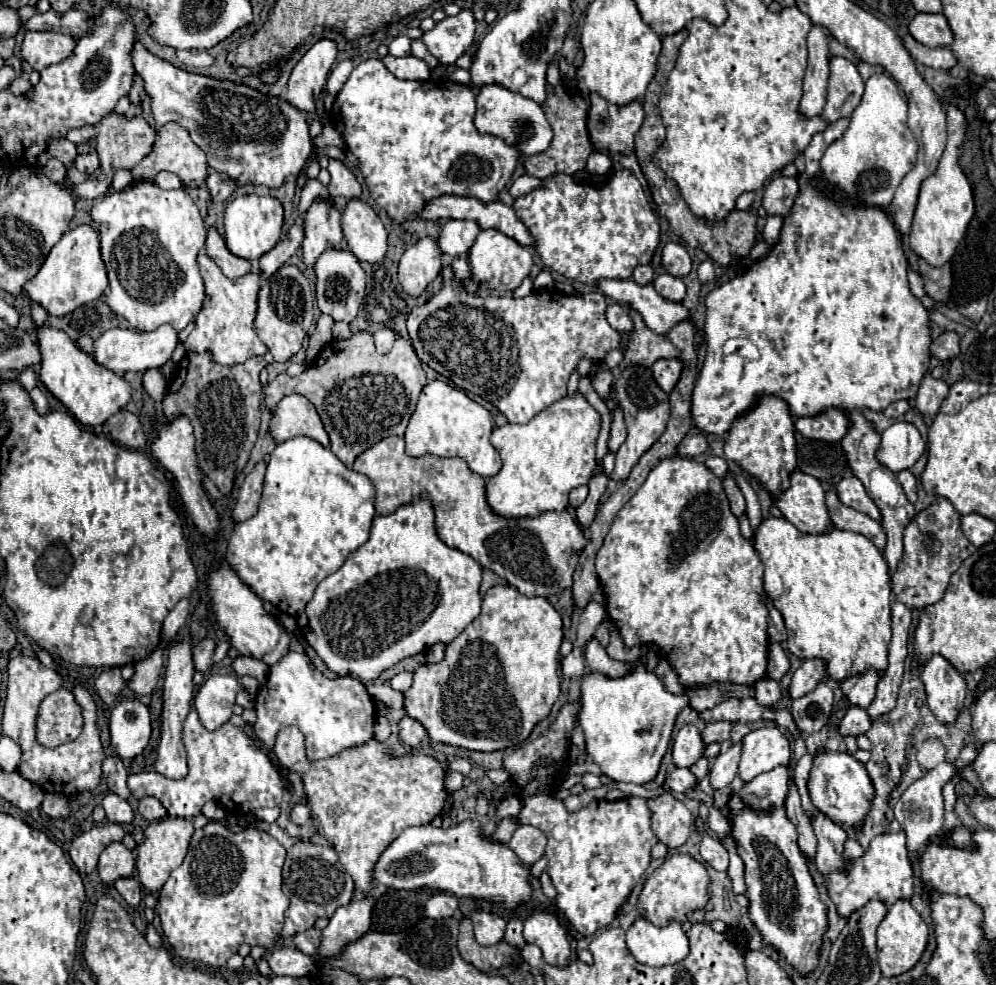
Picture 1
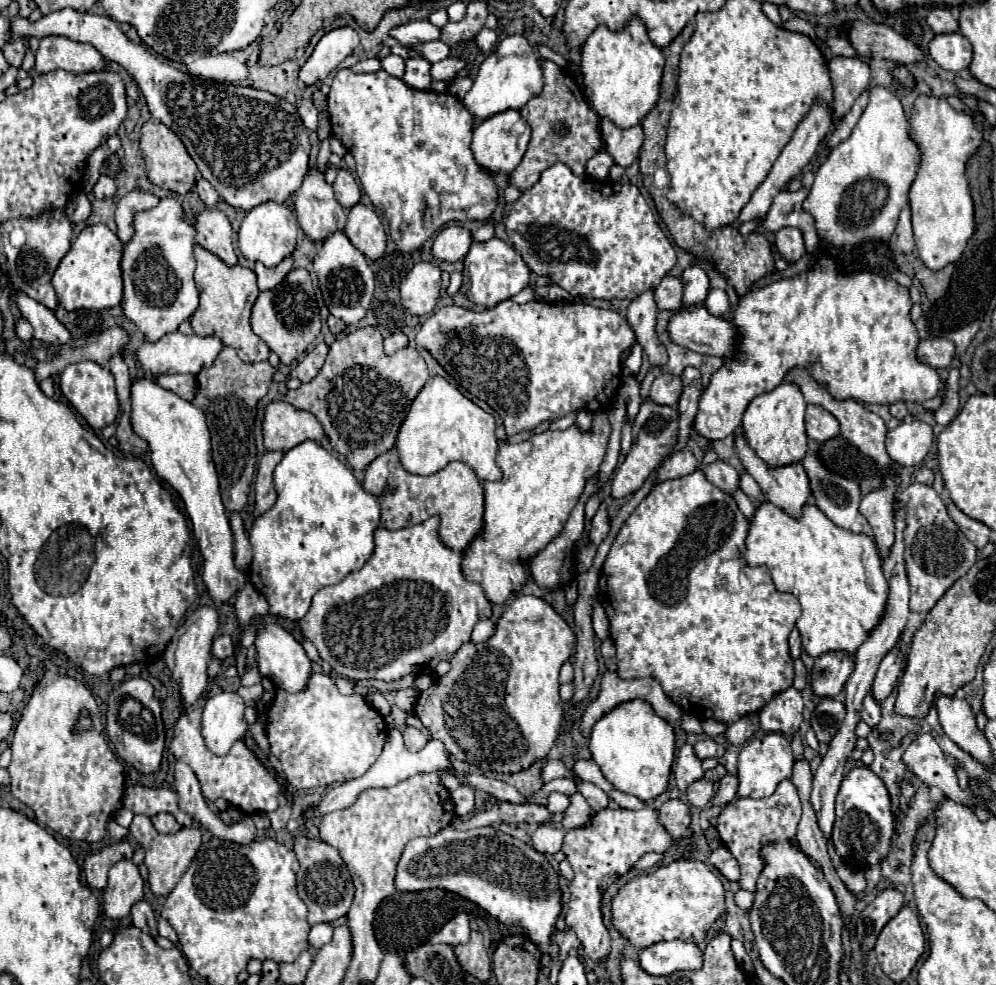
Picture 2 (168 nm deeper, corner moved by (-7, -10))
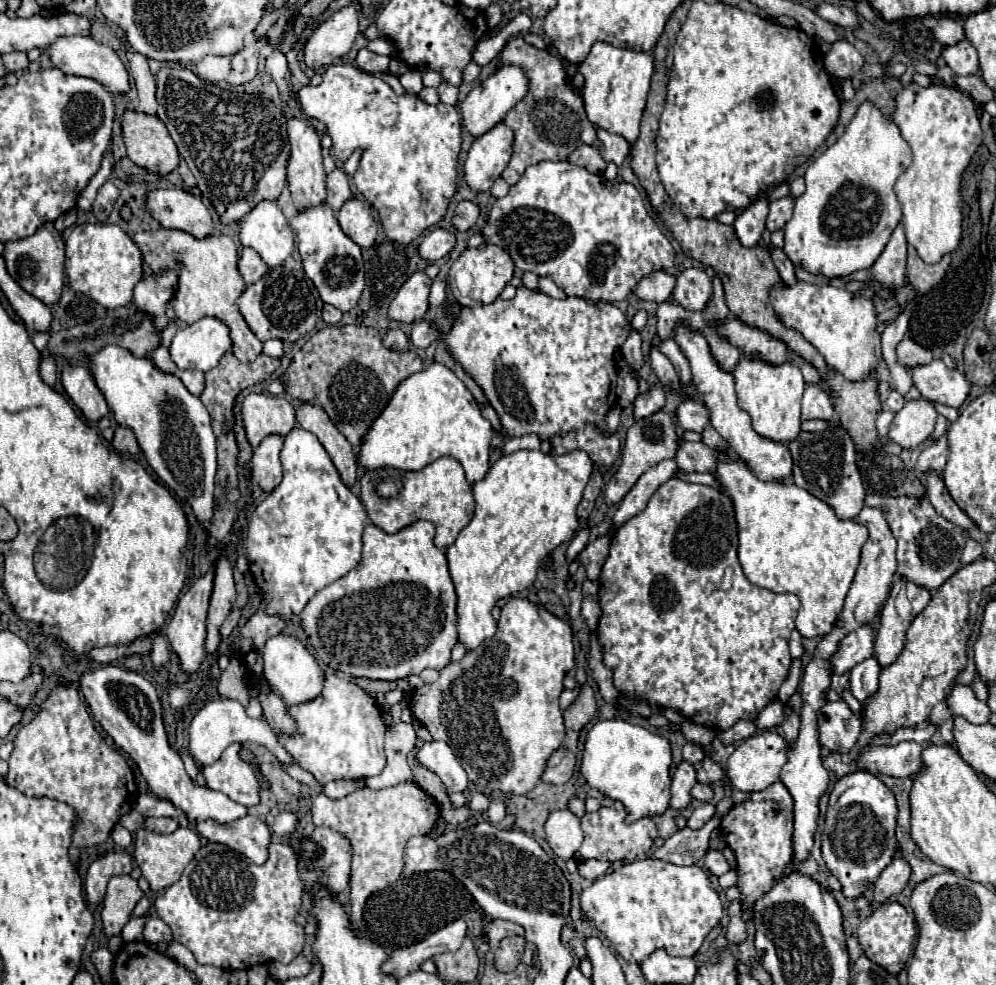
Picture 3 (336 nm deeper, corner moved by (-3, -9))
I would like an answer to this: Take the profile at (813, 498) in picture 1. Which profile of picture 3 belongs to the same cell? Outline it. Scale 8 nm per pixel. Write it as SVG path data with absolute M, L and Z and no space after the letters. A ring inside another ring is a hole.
M678 325L674 331L674 341L680 345L682 353L688 357L694 377L696 395L706 403L710 409L710 423L712 427L722 435L722 439L728 443L728 447L750 467L750 471L762 479L762 481L782 481L792 475L792 457L786 445L772 443L770 439L764 439L756 435L756 431L750 425L750 417L746 411L742 411L736 403L734 393L734 377L730 373L724 373L716 361L712 359L708 351L708 343L700 333L690 331L686 325Z

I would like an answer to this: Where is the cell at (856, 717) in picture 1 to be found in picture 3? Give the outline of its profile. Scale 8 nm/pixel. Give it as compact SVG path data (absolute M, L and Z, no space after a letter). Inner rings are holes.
M874 657L858 663L850 671L850 691L862 705L866 705L866 699L878 691L878 675L880 665Z

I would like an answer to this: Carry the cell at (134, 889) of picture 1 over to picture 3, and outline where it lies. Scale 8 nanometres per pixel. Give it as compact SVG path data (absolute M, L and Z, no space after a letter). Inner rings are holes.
M148 915L144 923L144 939L148 943L160 943L160 941L172 941L170 927L156 915Z

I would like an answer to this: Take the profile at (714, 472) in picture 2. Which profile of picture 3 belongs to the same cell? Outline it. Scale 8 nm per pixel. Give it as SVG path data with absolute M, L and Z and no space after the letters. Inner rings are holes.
M684 443L678 447L676 463L684 473L716 473L718 459L704 443Z

